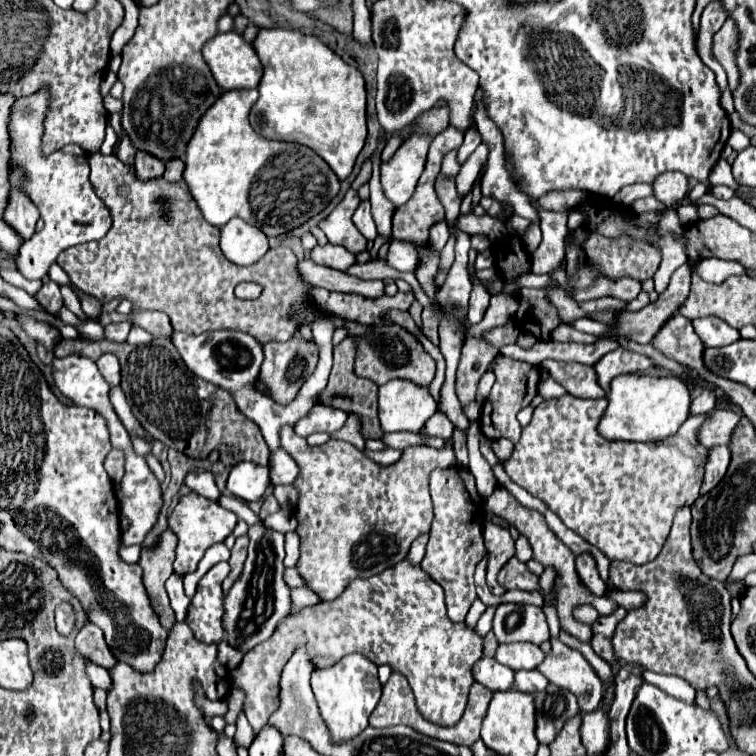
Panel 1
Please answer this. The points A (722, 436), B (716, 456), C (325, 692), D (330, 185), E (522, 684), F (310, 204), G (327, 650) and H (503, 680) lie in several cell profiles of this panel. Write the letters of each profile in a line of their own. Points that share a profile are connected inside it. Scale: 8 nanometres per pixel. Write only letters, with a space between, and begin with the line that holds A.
A
B
C
D F
E
G
H

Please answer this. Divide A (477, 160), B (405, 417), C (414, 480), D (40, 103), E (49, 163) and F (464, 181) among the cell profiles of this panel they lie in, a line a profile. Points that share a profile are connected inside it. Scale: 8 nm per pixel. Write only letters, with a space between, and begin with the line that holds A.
A F
B
C
D E

